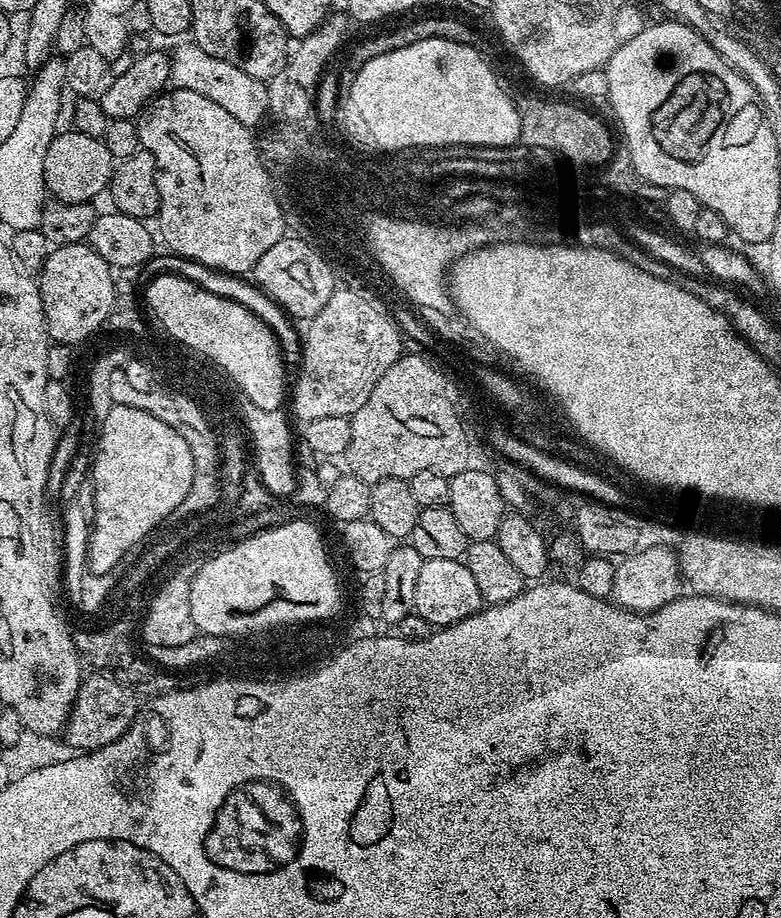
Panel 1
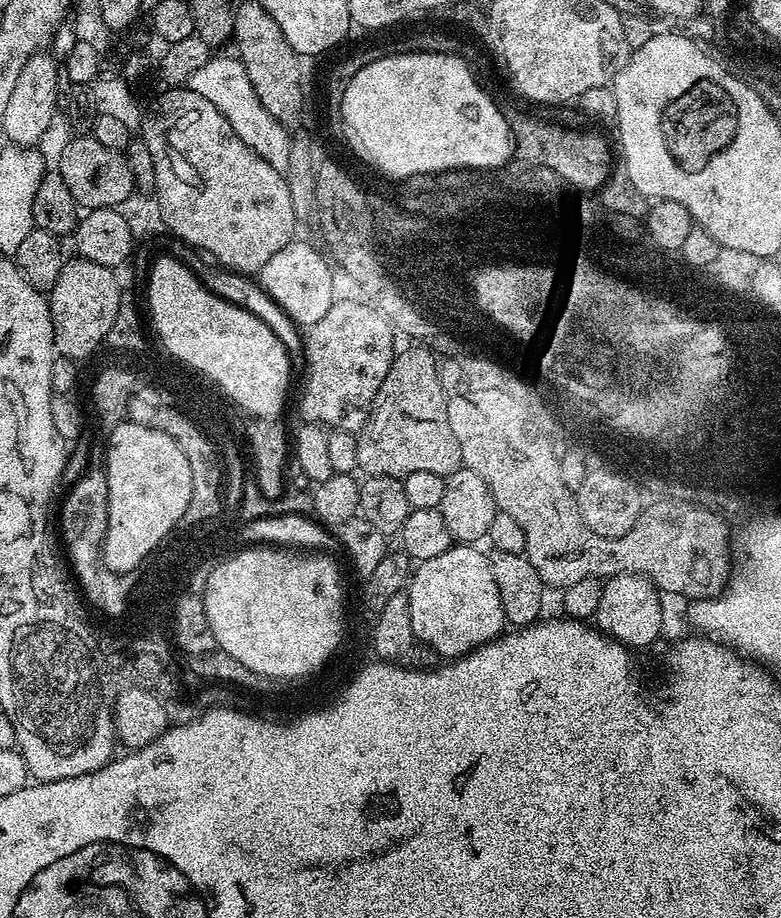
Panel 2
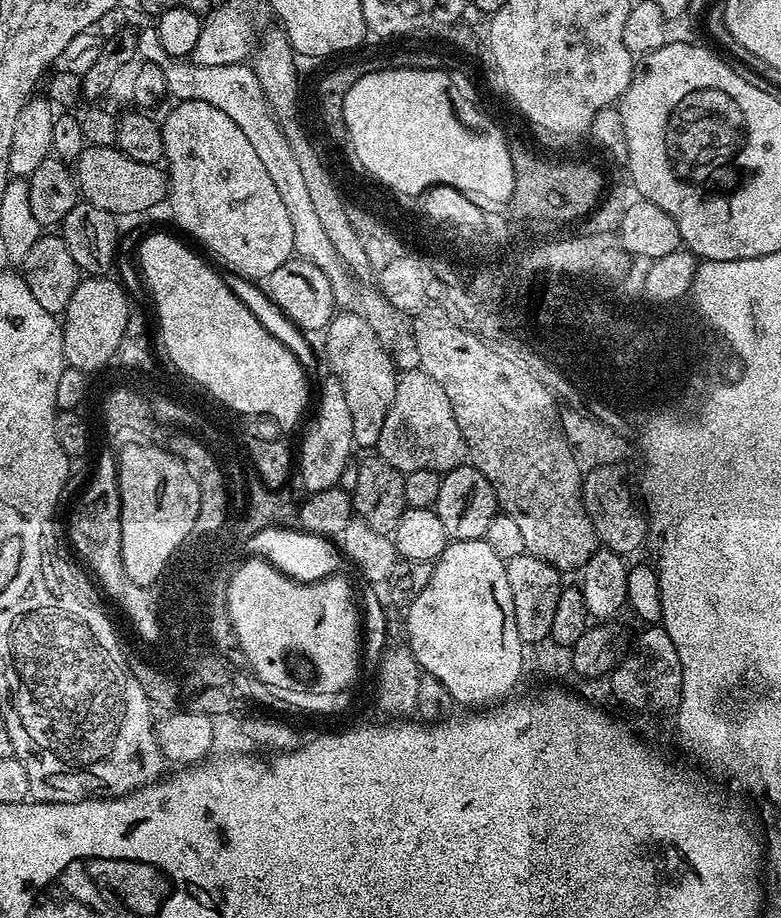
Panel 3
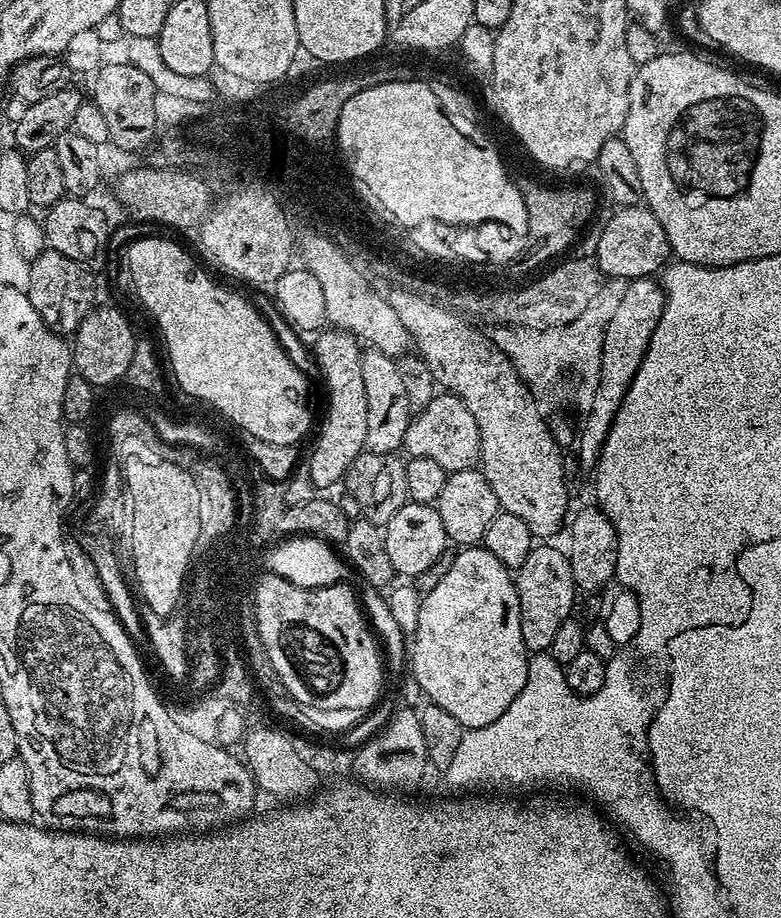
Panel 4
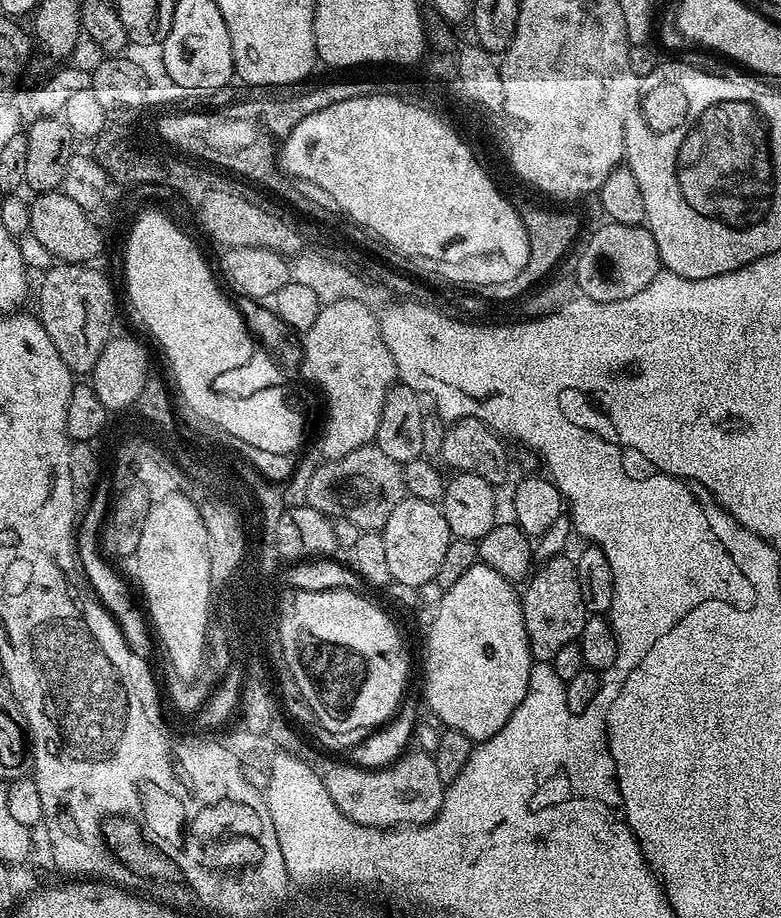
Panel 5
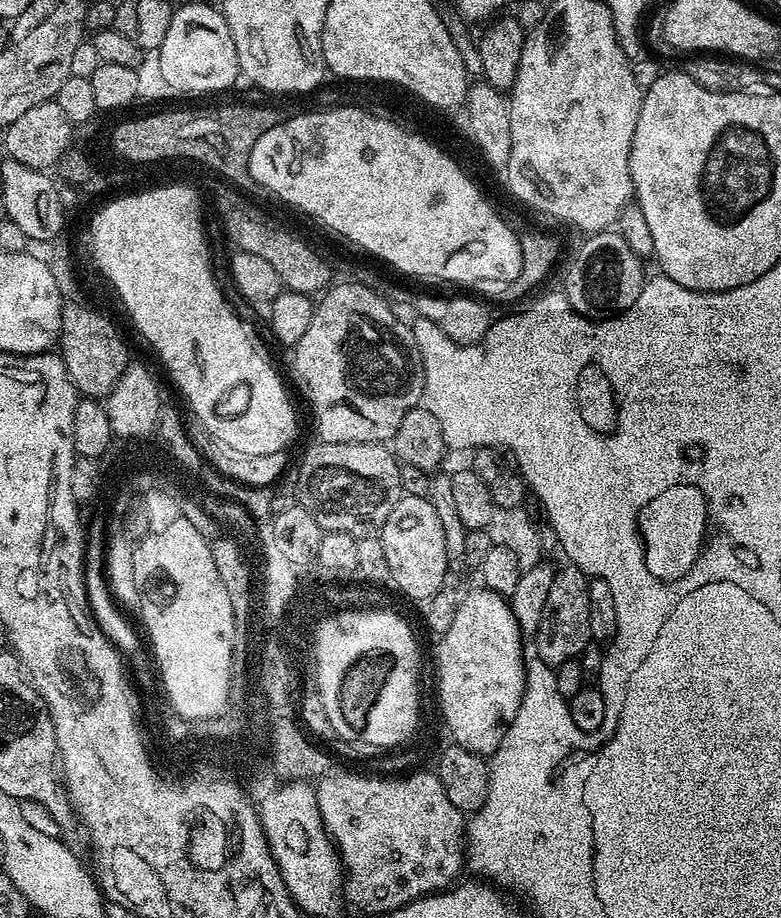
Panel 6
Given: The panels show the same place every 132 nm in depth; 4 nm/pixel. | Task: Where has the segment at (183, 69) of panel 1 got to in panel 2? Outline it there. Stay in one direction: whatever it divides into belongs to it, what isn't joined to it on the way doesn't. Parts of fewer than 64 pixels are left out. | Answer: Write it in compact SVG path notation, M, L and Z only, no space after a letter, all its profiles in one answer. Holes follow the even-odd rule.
M213 55L206 62L206 66L201 66L198 70L194 70L194 74L190 74L186 86L194 94L202 94L202 98L206 98L206 102L213 104L224 115L226 122L230 122L230 126L236 125L236 129L239 129L248 148L263 153L268 160L272 161L272 164L278 167L284 165L288 152L284 133L276 127L275 121L271 121L267 116L266 108L262 106L255 90L249 87L249 80L246 79L242 68L237 67L235 58L231 55Z

